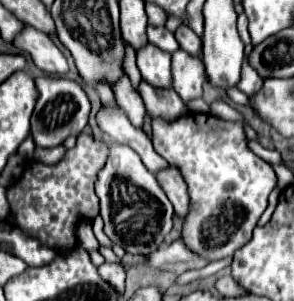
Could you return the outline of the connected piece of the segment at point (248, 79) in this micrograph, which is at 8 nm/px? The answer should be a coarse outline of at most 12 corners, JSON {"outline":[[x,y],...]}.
{"outline":[[248,61],[242,65],[238,89],[254,97],[264,81]]}

